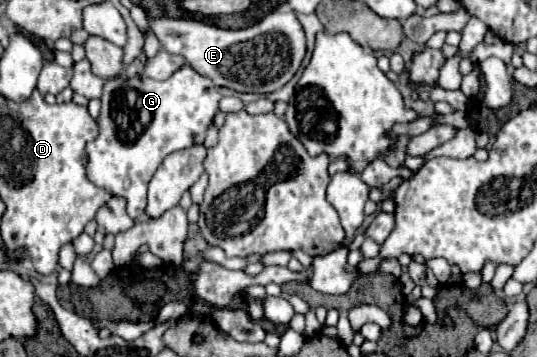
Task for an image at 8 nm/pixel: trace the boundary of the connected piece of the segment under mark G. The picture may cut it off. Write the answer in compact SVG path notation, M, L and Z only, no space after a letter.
M183 64L169 80L153 80L153 78L131 78L131 80L117 80L111 78L105 82L103 96L101 96L101 114L97 118L99 124L99 136L87 144L87 176L97 186L109 190L113 196L121 196L127 200L127 212L131 218L139 218L145 212L147 202L147 184L155 170L161 166L165 156L191 148L197 144L203 144L209 126L213 124L213 116L219 110L219 100L223 96L219 94L217 86L197 74L189 64Z

